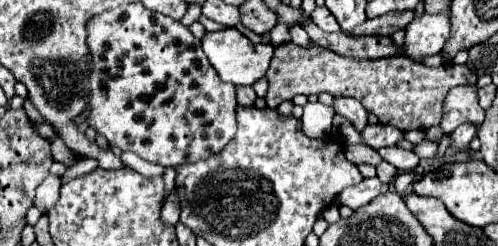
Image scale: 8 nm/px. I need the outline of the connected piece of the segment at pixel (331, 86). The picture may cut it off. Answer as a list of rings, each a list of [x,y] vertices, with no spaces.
[[[293,42],[275,48],[267,80],[269,92],[265,102],[269,108],[277,108],[281,102],[293,100],[297,94],[311,96],[329,92],[331,96],[349,96],[359,100],[367,112],[379,118],[379,122],[397,126],[403,132],[437,126],[441,122],[443,102],[449,90],[455,86],[477,84],[477,76],[467,66],[457,66],[451,62],[439,68],[429,68],[421,62],[409,62],[403,54],[377,60],[347,58],[315,44],[305,50]]]

